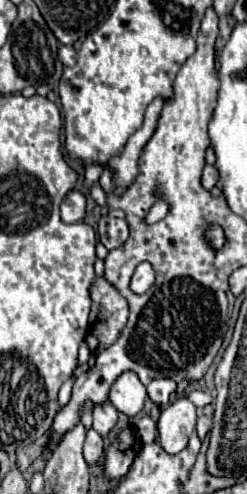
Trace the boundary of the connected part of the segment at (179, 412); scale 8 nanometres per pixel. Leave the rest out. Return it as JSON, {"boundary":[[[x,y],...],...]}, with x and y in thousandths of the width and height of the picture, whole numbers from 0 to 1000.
{"boundary":[[[757,804],[709,808],[676,828],[652,832],[636,868],[644,868],[644,897],[668,917],[709,921],[757,905],[773,877],[789,872],[798,828]]]}

